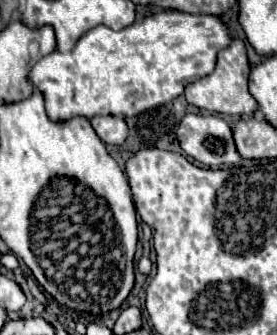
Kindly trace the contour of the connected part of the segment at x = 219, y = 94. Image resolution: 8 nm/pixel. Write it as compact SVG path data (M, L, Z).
M233 39L233 43L217 55L215 71L209 77L203 77L203 79L185 87L185 99L189 105L207 109L211 113L249 117L259 109L259 105L247 91L247 79L249 79L249 61L247 61L245 45L241 39Z

